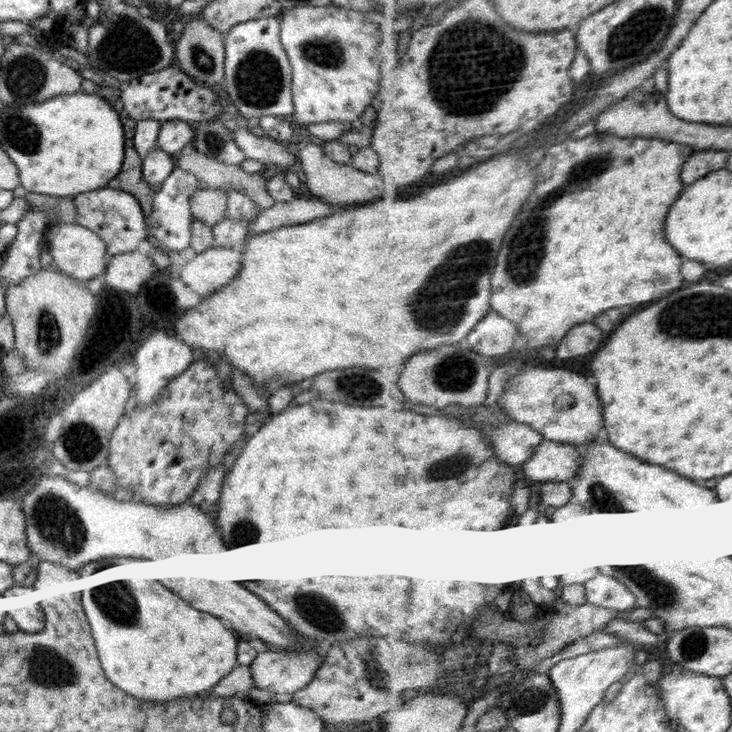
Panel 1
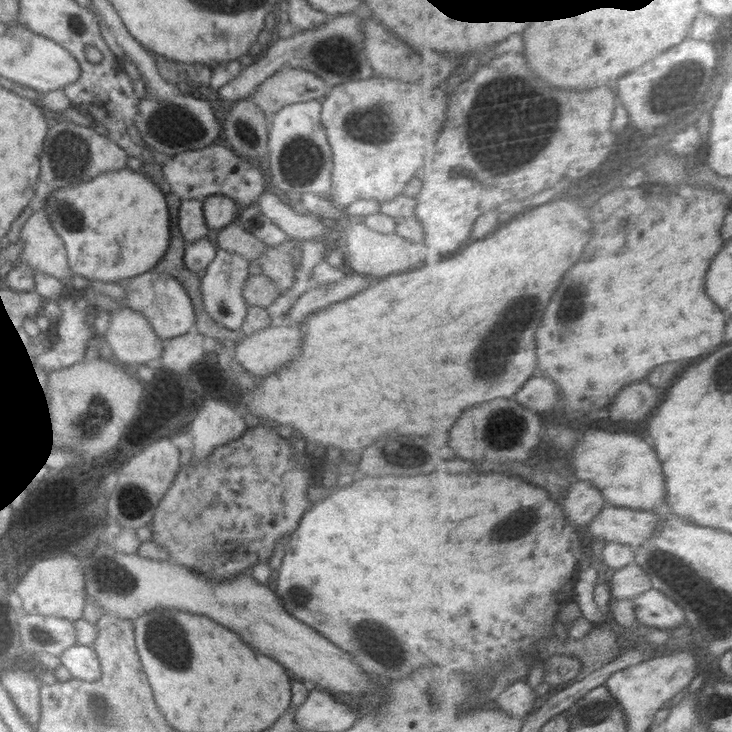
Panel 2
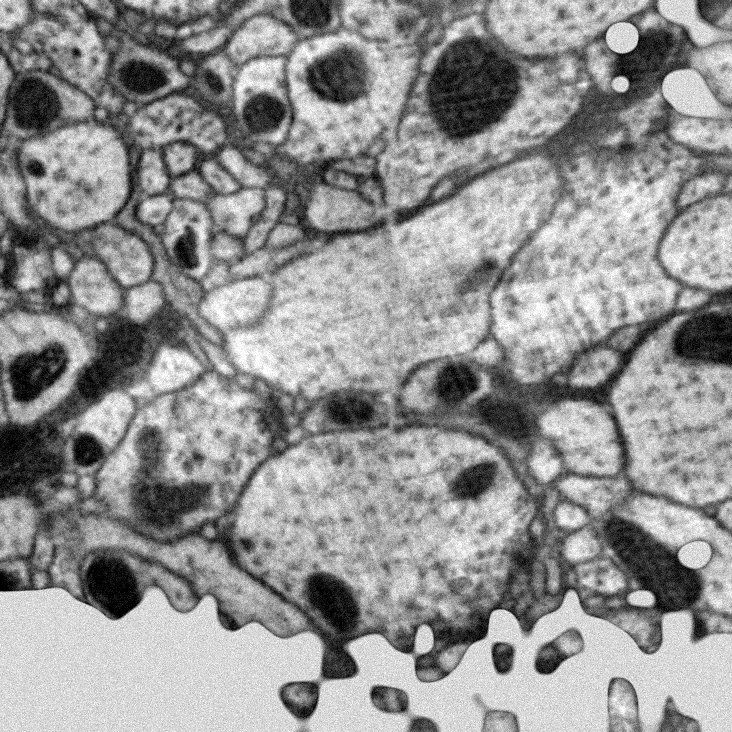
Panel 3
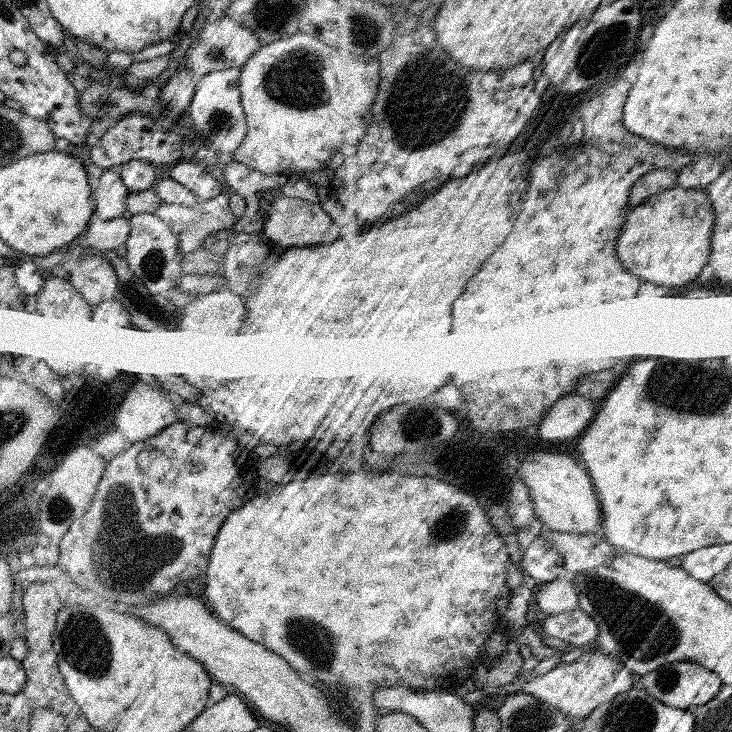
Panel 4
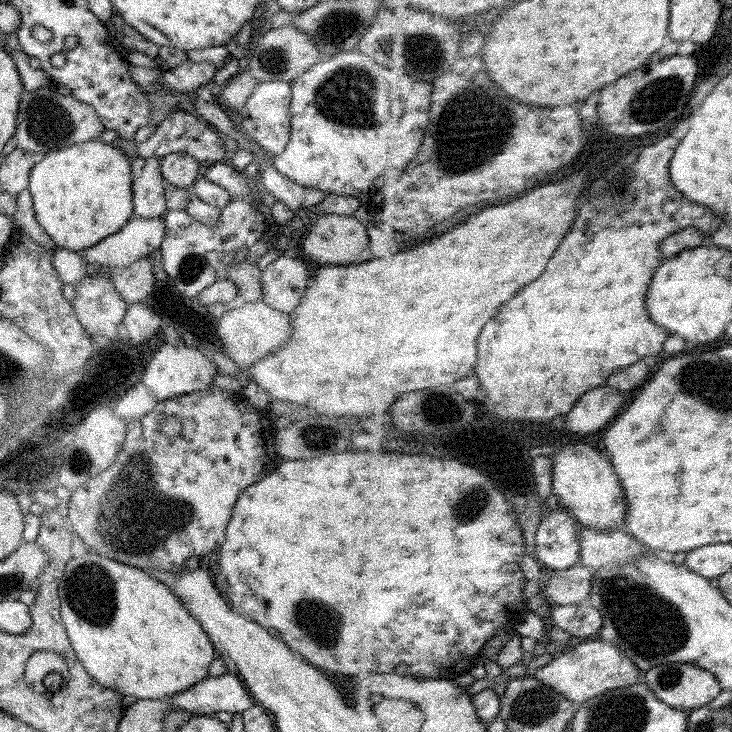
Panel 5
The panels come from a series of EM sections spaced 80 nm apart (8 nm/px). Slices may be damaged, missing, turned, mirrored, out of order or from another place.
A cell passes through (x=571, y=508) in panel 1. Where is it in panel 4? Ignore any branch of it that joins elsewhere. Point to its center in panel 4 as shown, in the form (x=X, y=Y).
(x=559, y=597)

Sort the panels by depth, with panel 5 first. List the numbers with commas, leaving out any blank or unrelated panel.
5, 4, 3, 2, 1

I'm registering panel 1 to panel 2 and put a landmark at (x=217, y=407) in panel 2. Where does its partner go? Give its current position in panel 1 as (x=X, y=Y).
(x=168, y=331)

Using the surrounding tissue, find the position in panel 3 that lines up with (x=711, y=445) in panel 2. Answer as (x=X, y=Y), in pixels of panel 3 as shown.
(x=663, y=411)

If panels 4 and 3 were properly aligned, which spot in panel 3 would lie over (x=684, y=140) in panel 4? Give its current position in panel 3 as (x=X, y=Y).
(x=727, y=153)

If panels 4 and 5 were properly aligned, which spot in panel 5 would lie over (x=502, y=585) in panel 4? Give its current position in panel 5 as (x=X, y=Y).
(x=509, y=570)

